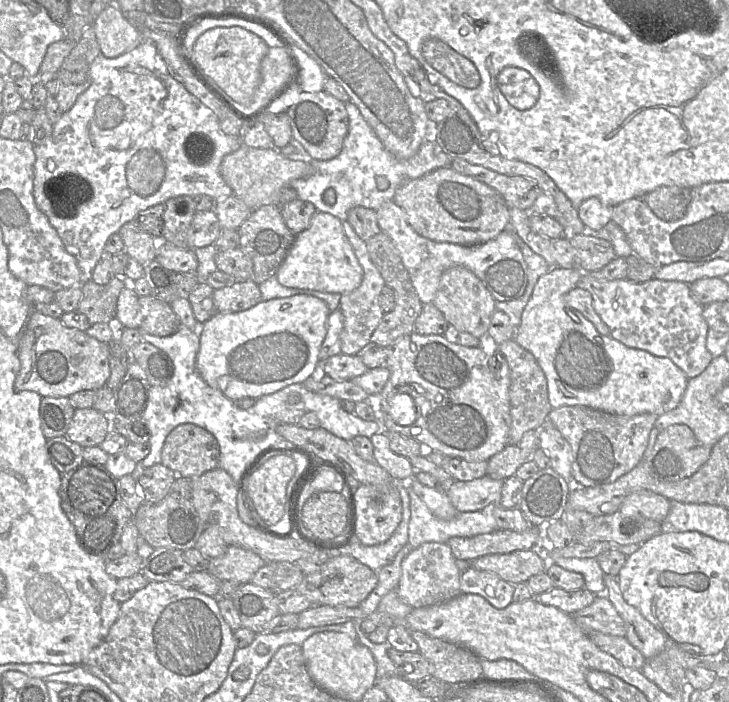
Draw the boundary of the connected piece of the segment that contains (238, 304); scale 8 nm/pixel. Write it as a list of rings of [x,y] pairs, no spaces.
[[[252,280],[237,281],[213,291],[215,311],[236,313],[248,310],[262,301],[259,285]]]

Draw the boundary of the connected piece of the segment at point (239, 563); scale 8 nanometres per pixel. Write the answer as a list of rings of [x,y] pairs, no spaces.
[[[229,546],[224,555],[210,559],[207,571],[220,581],[243,585],[251,582],[255,573],[265,564],[256,553],[239,546]]]

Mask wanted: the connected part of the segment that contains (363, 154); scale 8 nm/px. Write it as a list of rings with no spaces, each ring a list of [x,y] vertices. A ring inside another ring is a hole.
[[[346,102],[345,108],[348,114],[349,128],[341,152],[330,160],[311,159],[309,163],[314,169],[314,174],[289,183],[289,186],[297,191],[298,198],[311,202],[317,212],[328,213],[345,221],[349,210],[357,206],[376,211],[383,203],[393,200],[396,189],[405,181],[422,177],[437,168],[449,166],[451,162],[449,156],[441,150],[435,141],[429,140],[424,141],[412,157],[397,158],[385,148],[353,102]],[[378,177],[388,179],[388,188],[380,190],[377,187]],[[328,189],[333,189],[336,193],[336,201],[332,205],[323,200],[323,194]]]

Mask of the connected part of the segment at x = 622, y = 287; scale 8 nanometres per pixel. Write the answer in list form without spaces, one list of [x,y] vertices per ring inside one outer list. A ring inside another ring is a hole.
[[[583,272],[577,286],[591,294],[594,309],[609,327],[610,336],[624,345],[669,358],[688,379],[701,374],[712,361],[706,347],[709,327],[703,317],[704,306],[692,297],[687,283],[656,278],[642,283],[601,280]]]

